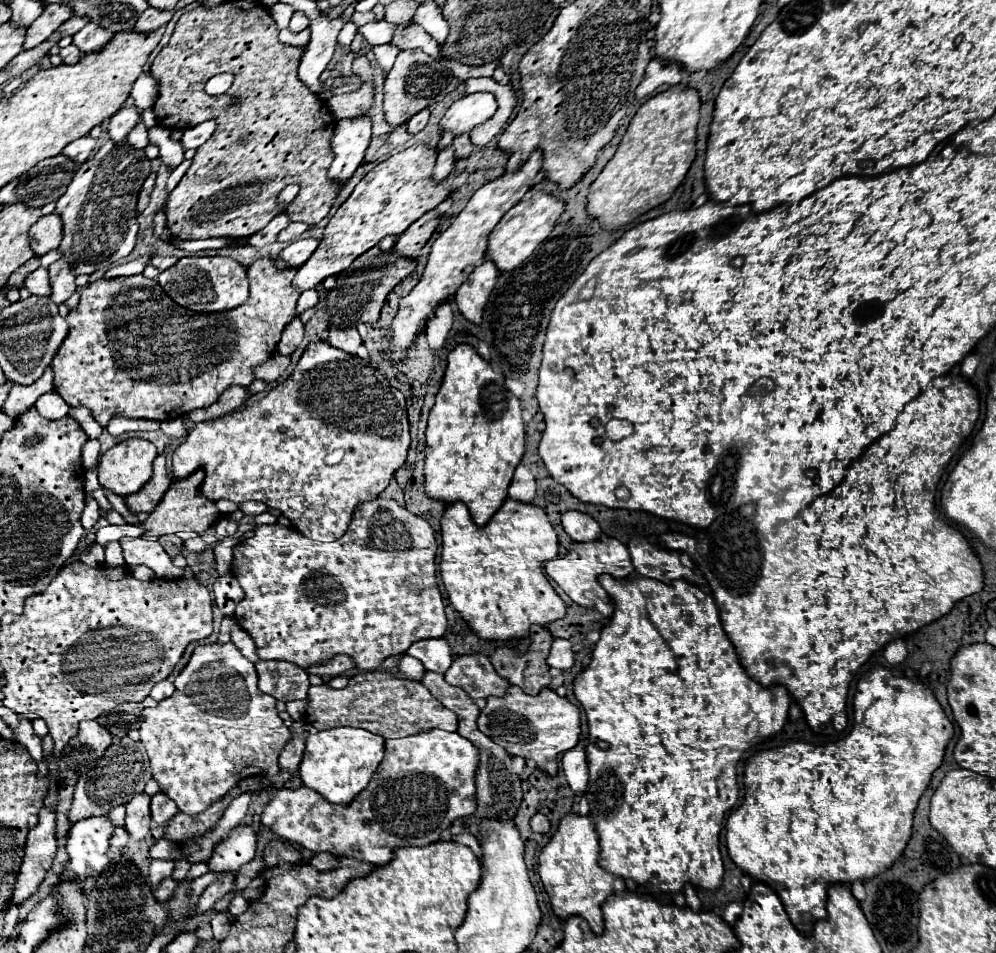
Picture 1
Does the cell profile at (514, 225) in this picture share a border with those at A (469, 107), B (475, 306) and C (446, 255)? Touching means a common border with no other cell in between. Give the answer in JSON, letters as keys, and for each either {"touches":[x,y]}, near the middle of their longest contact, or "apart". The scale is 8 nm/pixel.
{"A":"apart","B":{"touches":[493,262]},"C":{"touches":[501,218]}}

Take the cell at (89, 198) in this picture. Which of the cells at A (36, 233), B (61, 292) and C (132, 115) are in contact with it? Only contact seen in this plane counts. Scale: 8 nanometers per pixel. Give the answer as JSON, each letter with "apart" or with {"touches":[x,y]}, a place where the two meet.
{"A":{"touches":[62,227]},"B":{"touches":[69,264]},"C":{"touches":[117,142]}}

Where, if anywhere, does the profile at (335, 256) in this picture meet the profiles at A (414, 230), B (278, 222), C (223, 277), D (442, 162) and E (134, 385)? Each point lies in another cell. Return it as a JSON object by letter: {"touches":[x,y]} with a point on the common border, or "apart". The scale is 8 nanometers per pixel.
{"A":{"touches":[415,220]},"B":"apart","C":"apart","D":{"touches":[432,170]},"E":{"touches":[292,284]}}

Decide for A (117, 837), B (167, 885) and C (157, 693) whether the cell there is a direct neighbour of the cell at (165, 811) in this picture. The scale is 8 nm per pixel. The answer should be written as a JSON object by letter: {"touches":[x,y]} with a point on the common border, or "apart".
{"A":"apart","B":"apart","C":"apart"}

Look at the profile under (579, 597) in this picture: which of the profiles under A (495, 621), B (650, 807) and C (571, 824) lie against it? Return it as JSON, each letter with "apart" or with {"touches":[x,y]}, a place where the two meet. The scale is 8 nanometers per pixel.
{"A":{"touches":[544,566]},"B":{"touches":[611,576]},"C":"apart"}

